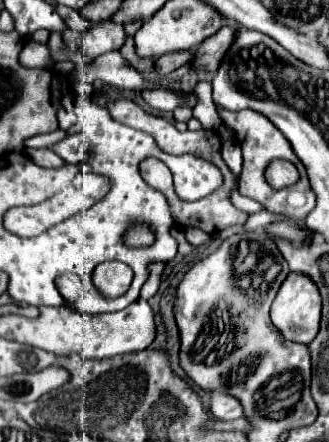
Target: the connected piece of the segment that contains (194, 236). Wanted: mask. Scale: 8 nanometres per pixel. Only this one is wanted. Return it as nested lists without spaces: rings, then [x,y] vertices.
[[[185,228],[185,238],[191,246],[201,246],[201,244],[207,244],[211,240],[209,234],[203,234],[201,230],[197,228]]]

